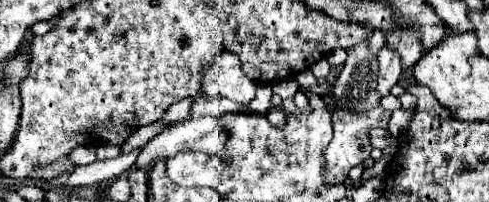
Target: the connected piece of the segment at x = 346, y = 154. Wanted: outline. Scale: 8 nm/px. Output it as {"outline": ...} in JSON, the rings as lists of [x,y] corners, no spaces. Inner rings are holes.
{"outline":[[[375,107],[375,109],[369,109],[369,111],[363,111],[363,113],[355,113],[355,111],[339,111],[339,113],[333,113],[333,127],[335,127],[335,137],[333,141],[327,145],[327,149],[323,151],[323,157],[325,157],[325,185],[339,185],[339,183],[345,183],[347,179],[347,173],[351,167],[355,165],[361,165],[369,153],[371,153],[371,143],[369,143],[369,131],[375,129],[375,123],[369,119],[369,117],[375,117],[377,115],[377,127],[387,127],[389,119],[391,119],[391,111],[385,111],[381,107]]]}

